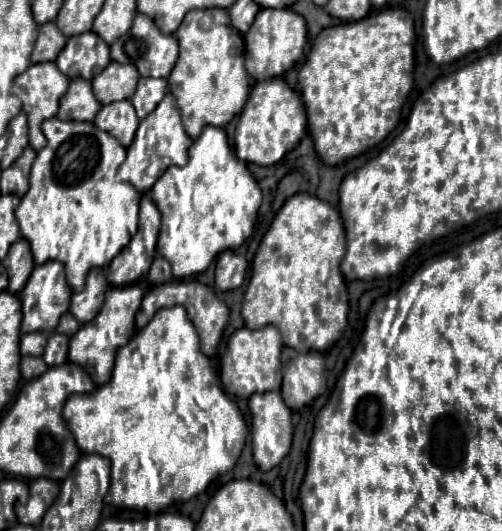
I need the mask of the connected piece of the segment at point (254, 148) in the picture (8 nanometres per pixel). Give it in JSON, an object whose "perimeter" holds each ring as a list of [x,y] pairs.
{"perimeter":[[[283,78],[265,80],[253,86],[249,100],[239,116],[235,132],[235,154],[239,160],[259,166],[271,166],[279,162],[293,146],[299,144],[307,128],[305,106],[301,96],[289,88]]]}

